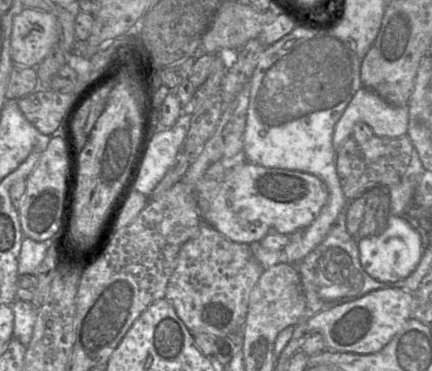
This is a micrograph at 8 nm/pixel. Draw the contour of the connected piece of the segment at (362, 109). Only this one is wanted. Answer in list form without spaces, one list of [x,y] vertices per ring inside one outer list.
[[[362,87],[337,122],[333,145],[338,149],[346,138],[352,137],[353,127],[358,122],[369,125],[375,136],[400,137],[407,133],[408,121],[407,106],[391,105],[374,91]]]

